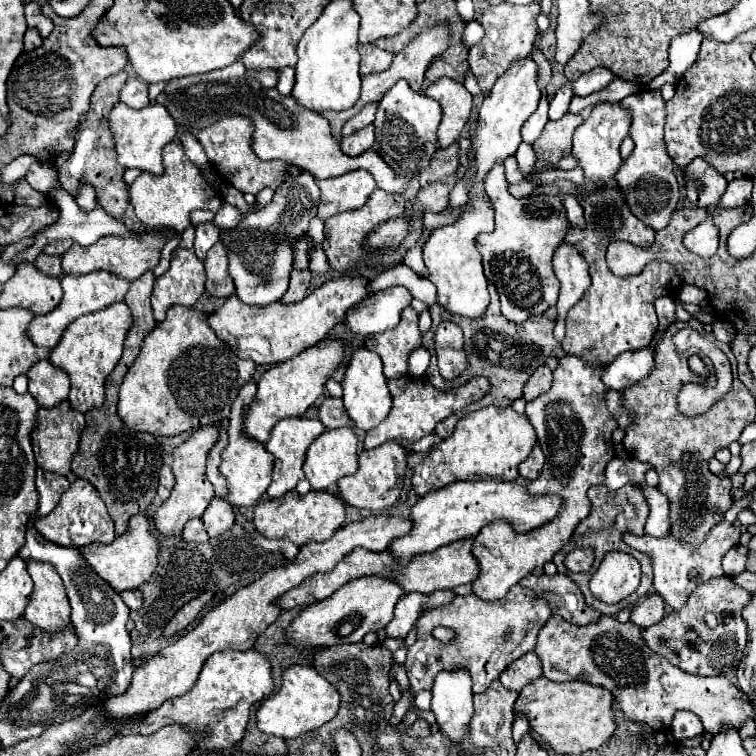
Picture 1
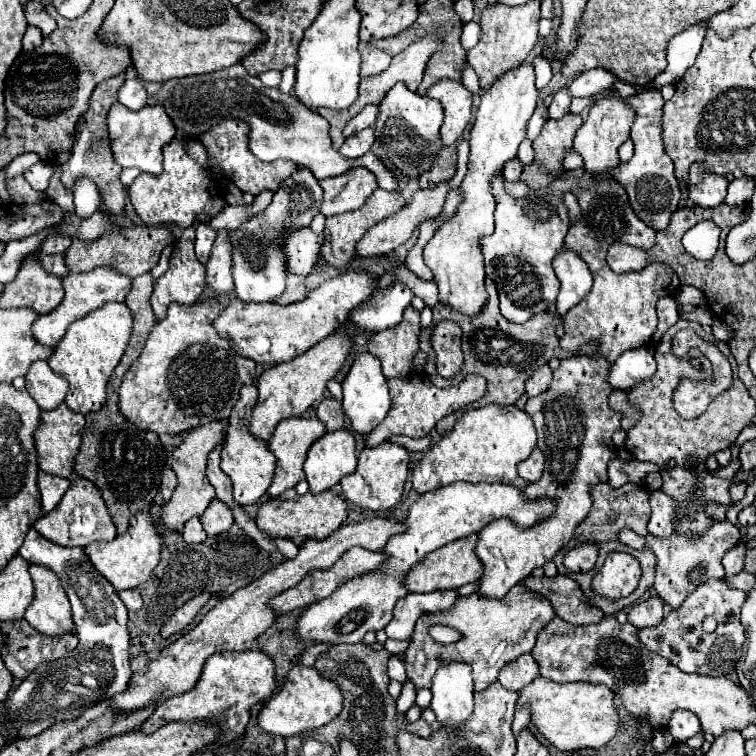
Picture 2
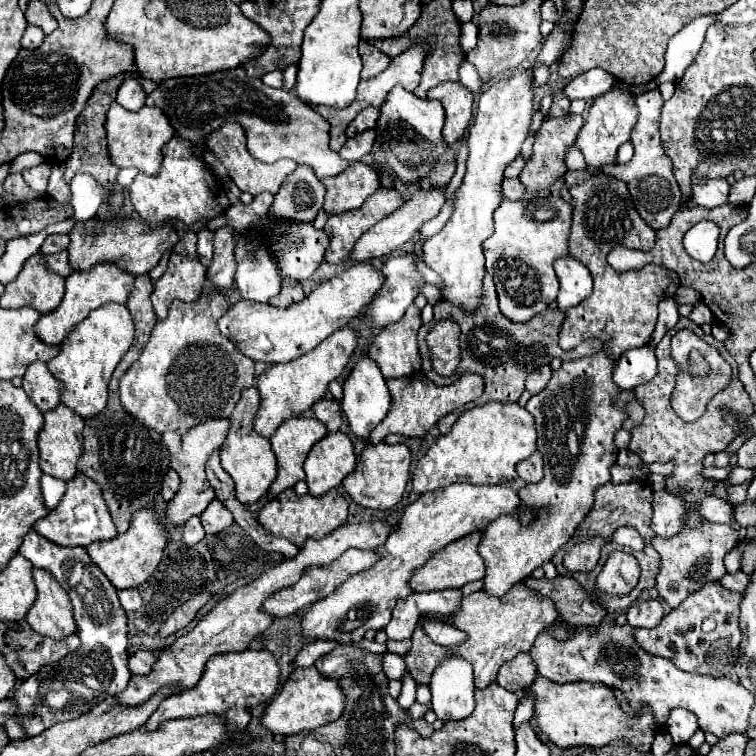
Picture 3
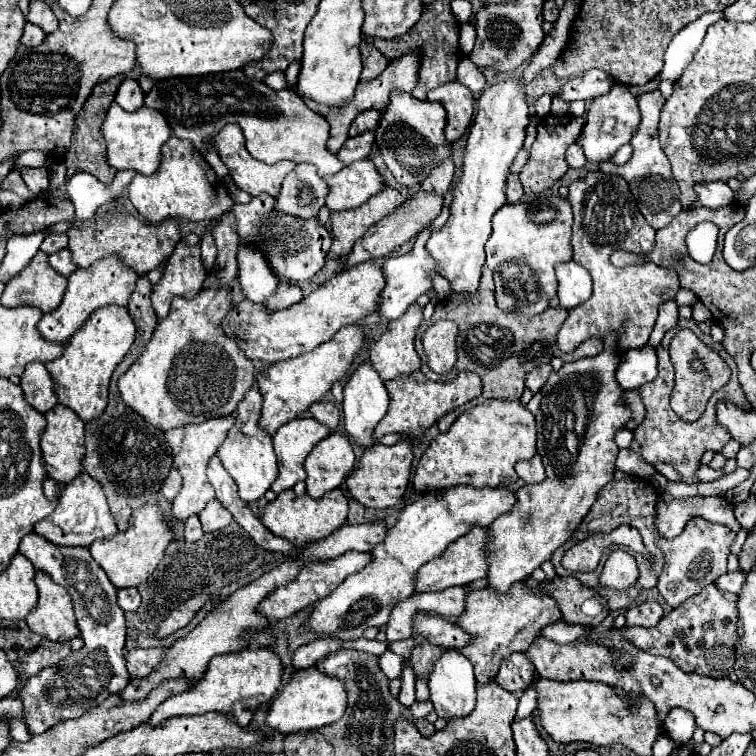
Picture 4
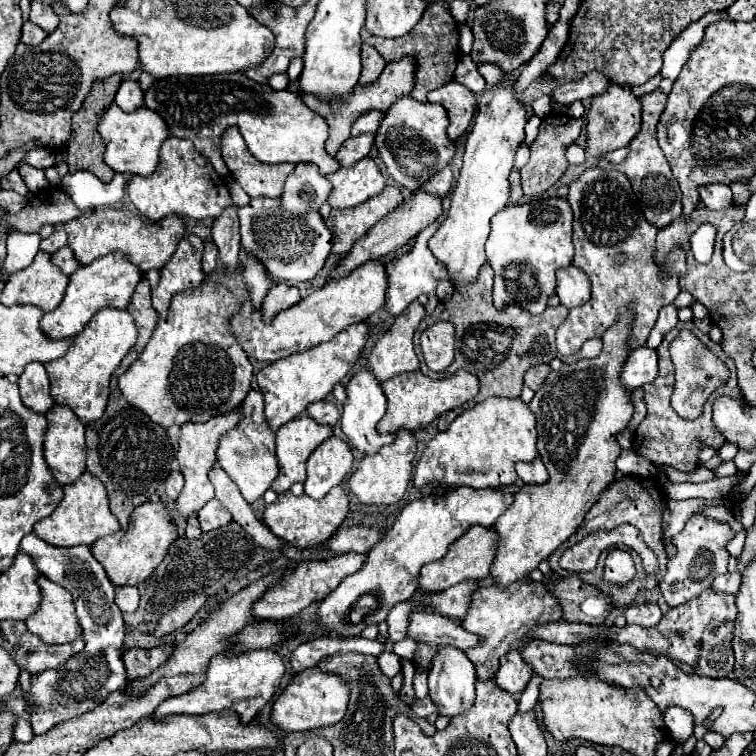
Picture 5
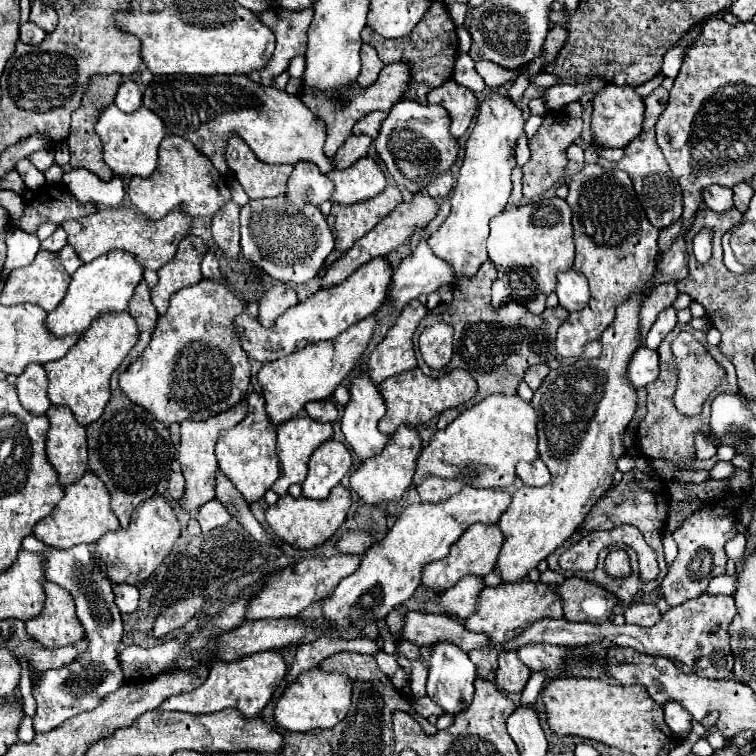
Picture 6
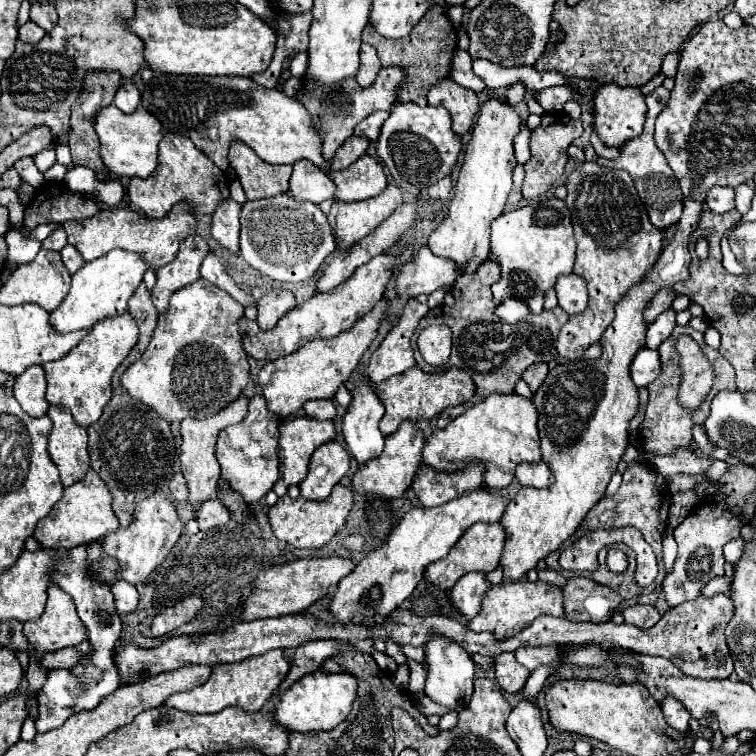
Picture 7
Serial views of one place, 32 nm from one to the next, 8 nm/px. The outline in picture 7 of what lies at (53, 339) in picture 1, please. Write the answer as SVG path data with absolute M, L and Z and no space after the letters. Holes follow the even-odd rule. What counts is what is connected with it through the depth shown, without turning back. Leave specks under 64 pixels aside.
M112 250L92 262L86 262L78 272L72 274L72 286L68 296L54 312L50 312L50 326L60 334L88 330L98 320L126 312L128 298L142 282L146 270L148 266L142 262L142 258L126 250Z

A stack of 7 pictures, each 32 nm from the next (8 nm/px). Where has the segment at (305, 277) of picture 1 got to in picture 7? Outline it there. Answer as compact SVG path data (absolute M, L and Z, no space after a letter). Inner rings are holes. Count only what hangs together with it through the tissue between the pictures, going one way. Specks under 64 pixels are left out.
M272 288L270 292L266 292L260 300L258 300L258 318L256 322L260 324L260 328L268 330L276 326L276 320L292 310L296 306L296 298L294 292L286 290L286 288Z

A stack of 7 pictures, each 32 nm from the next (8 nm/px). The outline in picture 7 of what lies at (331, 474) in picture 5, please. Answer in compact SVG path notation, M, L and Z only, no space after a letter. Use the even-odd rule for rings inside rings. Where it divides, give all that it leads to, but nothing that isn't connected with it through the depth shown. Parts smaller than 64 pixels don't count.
M330 440L322 444L310 458L308 476L300 482L300 496L308 500L324 500L350 468L350 454L344 444Z

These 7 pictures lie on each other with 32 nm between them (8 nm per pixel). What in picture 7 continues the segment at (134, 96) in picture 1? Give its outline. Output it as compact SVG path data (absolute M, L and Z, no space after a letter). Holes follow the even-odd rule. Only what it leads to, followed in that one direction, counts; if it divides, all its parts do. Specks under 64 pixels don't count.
M124 82L116 94L118 98L114 98L114 104L118 104L122 112L130 114L140 106L140 90L132 82Z

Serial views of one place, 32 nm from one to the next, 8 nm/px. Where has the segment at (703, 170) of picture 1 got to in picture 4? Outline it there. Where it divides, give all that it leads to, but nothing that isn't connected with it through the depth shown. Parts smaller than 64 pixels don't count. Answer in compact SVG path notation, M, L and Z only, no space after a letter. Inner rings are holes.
M722 180L694 184L694 192L698 194L698 204L706 208L722 208L732 202L732 190Z

